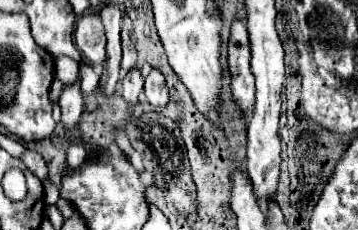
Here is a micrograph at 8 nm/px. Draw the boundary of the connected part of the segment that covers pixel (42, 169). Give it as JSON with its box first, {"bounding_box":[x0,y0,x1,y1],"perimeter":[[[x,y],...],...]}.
{"bounding_box":[20,149,48,181],"perimeter":[[[26,149],[24,153],[22,153],[20,159],[41,181],[48,176],[48,167],[46,162],[38,151],[34,151],[34,149]]]}

